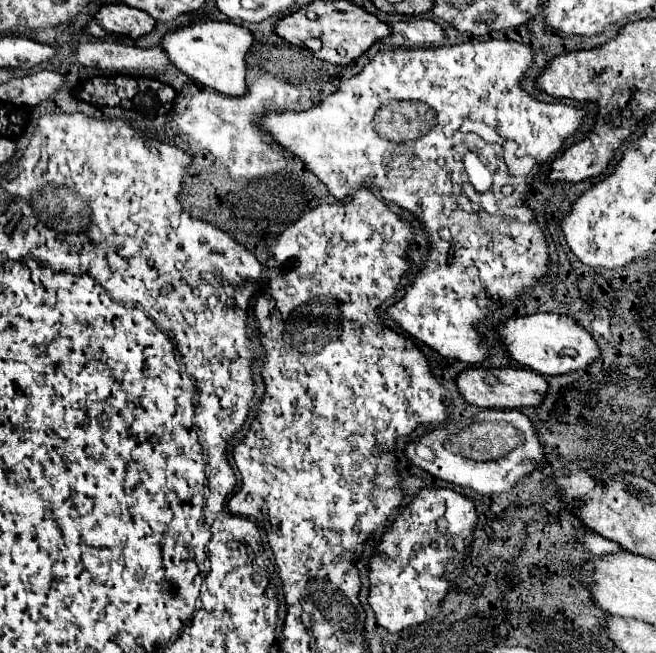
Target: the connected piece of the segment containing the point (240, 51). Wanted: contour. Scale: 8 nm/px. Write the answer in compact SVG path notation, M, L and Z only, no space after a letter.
M207 20L207 22L195 22L187 28L165 34L161 48L167 50L169 60L177 66L177 70L187 74L195 82L201 82L227 96L243 96L247 92L245 58L251 52L253 42L255 42L253 32L249 32L243 26L237 26L233 22Z

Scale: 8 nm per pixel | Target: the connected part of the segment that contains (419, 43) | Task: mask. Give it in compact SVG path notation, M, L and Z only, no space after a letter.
M405 20L391 24L393 34L381 44L393 48L425 48L425 46L443 46L447 32L433 20Z

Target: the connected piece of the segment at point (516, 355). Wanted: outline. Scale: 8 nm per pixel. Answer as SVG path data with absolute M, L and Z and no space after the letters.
M543 312L523 318L509 318L505 324L499 326L499 336L505 342L515 362L545 376L585 370L601 356L595 338L581 324L577 324L573 316L565 316L565 314Z

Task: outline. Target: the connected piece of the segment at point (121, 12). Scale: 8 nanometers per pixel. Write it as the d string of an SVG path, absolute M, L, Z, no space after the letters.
M127 4L103 6L87 26L89 34L97 38L105 38L105 34L125 34L135 40L153 32L153 28L155 20L147 12L135 10Z

